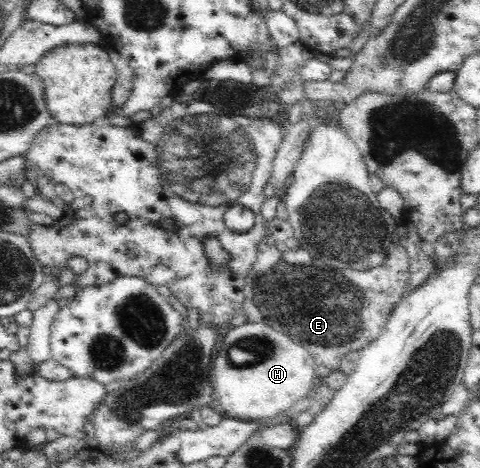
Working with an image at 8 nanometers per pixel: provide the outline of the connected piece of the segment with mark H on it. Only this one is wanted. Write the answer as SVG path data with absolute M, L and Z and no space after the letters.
M245 322L232 327L224 336L212 370L214 406L217 409L222 408L219 411L224 418L241 422L272 419L286 412L297 401L307 398L315 378L314 357L290 337L259 322Z

